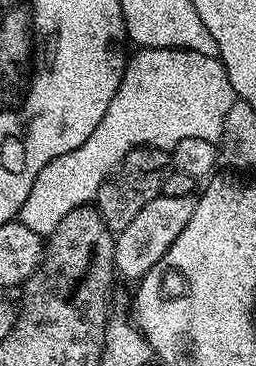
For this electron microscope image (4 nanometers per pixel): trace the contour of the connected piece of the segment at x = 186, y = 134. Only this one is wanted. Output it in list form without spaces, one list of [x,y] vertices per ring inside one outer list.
[[[139,48],[136,53],[136,56],[134,53],[128,59],[121,86],[117,86],[117,94],[113,94],[113,102],[109,102],[105,118],[97,122],[97,130],[93,130],[93,134],[89,134],[89,138],[85,138],[77,150],[53,158],[53,162],[49,162],[49,166],[37,174],[33,190],[29,190],[29,198],[25,198],[25,206],[21,206],[17,220],[39,236],[50,237],[51,232],[61,226],[61,218],[73,210],[88,207],[96,199],[98,188],[124,163],[133,149],[144,147],[170,150],[184,138],[221,140],[225,116],[237,99],[222,60],[184,48]]]

